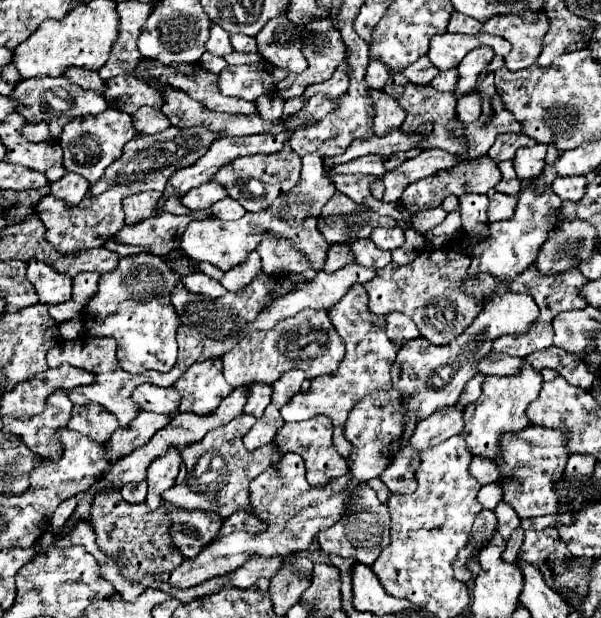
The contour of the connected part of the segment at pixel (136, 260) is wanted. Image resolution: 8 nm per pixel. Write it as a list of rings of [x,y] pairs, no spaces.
[[[138,254],[120,258],[120,266],[114,272],[100,276],[96,296],[90,298],[82,312],[86,332],[92,336],[114,338],[118,342],[118,362],[130,374],[142,374],[144,370],[172,370],[178,358],[176,330],[180,320],[170,304],[170,292],[178,282],[180,276],[176,276],[160,256]]]

